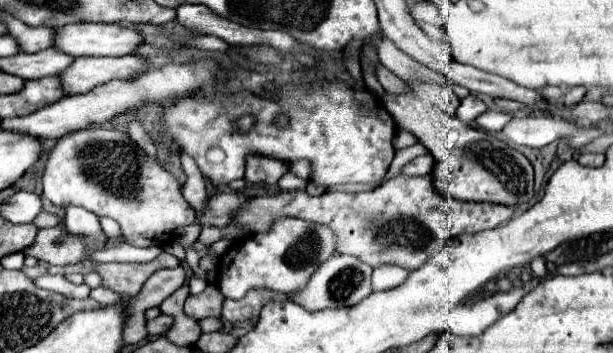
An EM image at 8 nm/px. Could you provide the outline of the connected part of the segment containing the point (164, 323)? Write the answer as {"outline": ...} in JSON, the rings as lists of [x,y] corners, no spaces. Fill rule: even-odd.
{"outline":[[[160,314],[158,318],[154,318],[154,320],[148,320],[148,322],[146,322],[146,330],[148,330],[148,334],[150,334],[150,336],[164,334],[168,328],[170,328],[170,318],[168,318],[168,316],[164,316],[164,314]]]}

